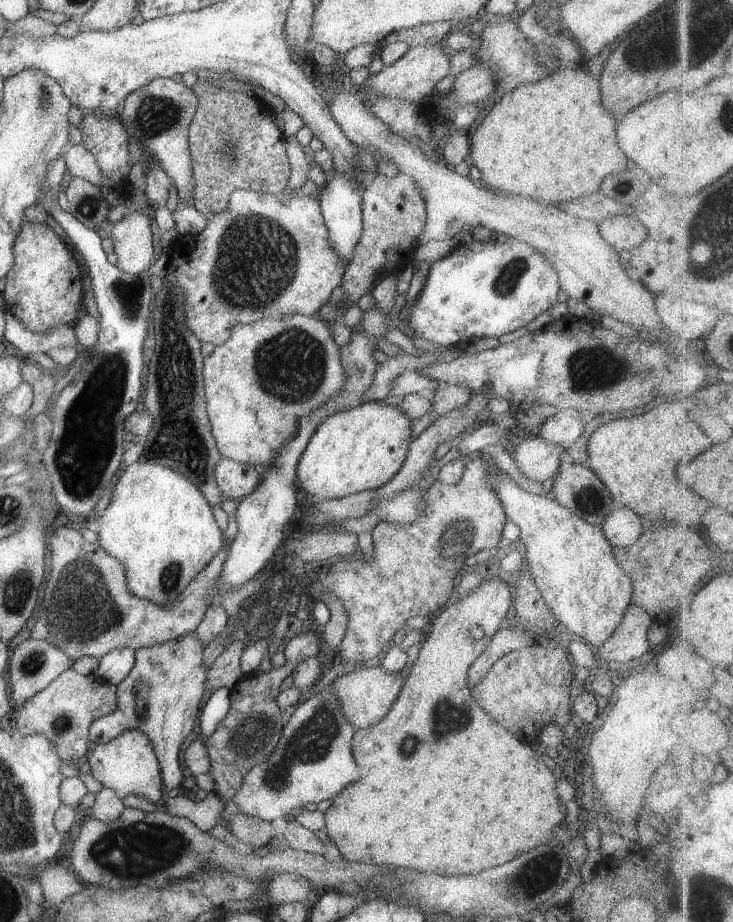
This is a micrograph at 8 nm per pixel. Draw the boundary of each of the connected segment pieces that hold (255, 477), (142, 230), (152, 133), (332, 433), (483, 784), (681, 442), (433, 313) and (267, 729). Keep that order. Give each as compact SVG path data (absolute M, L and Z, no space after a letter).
M221 457L215 464L215 482L225 499L241 500L261 482L261 471L247 464Z
M130 209L127 214L108 228L117 258L115 267L121 272L135 275L151 266L153 249L151 224L146 214Z
M164 77L150 81L146 86L141 86L132 91L118 107L115 114L117 115L121 126L125 128L128 137L133 137L139 142L143 152L152 160L155 160L163 168L163 171L169 178L178 194L178 201L184 201L187 206L191 206L194 201L194 181L193 172L191 172L191 156L188 146L188 127L195 114L197 98L193 90L184 86L182 82L174 82L171 77Z
M361 401L355 408L329 414L317 424L296 465L301 490L316 500L339 499L362 491L371 491L387 483L403 466L411 444L410 427L413 420L397 405Z
M492 576L483 577L479 585L469 591L467 596L459 596L454 604L439 610L431 619L430 632L419 645L420 649L416 657L408 664L411 672L405 678L405 684L401 686L401 692L386 716L383 716L377 724L367 726L355 731L350 742L352 758L359 768L361 778L349 786L345 786L341 792L337 792L331 799L331 806L322 814L324 828L330 841L335 844L342 859L347 861L358 861L361 863L375 865L390 865L397 869L413 869L424 873L435 873L436 875L470 875L476 872L491 868L536 846L545 844L553 838L554 829L565 817L563 805L557 799L555 792L555 777L545 768L541 758L529 748L529 743L520 741L502 726L499 726L475 701L471 689L468 687L466 678L468 669L483 652L483 648L489 644L493 634L506 622L512 606L513 594L508 582L501 578Z
M665 406L665 412L645 412L645 414L625 414L614 420L601 423L591 432L587 440L587 455L589 459L589 469L601 480L607 488L611 500L620 507L629 508L641 519L656 520L663 523L681 522L683 525L691 524L693 528L703 528L705 524L701 522L705 510L709 508L707 500L697 496L691 486L681 486L675 484L673 480L673 464L675 460L695 460L701 452L711 448L709 436L687 416L681 412L669 412Z
M492 238L486 242L471 240L467 244L456 244L448 256L429 266L423 288L407 310L407 328L413 330L412 341L418 338L431 340L445 347L463 347L474 338L499 338L525 327L537 315L550 309L557 301L560 285L555 268L549 260L535 252L531 246L525 246L521 240L510 238L498 244Z
M317 630L304 631L293 636L286 643L283 653L285 664L281 668L267 670L263 674L254 672L249 676L243 676L230 689L229 709L226 716L217 724L217 728L205 742L208 760L211 764L208 772L215 782L212 793L227 804L237 794L245 774L273 752L279 740L281 728L283 728L281 712L275 702L275 696L280 690L279 685L285 677L292 675L295 666L301 660L306 662L309 656L314 656L318 652L319 637L320 631Z

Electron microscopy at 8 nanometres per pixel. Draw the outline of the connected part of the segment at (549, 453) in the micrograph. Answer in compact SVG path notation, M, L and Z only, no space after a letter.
M538 436L530 440L522 437L516 442L514 466L527 480L534 480L547 486L557 473L561 462L558 456L564 449L565 446L545 442Z

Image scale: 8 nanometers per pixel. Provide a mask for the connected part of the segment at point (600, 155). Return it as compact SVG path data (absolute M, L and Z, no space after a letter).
M579 65L571 70L564 68L557 68L557 70L540 78L537 82L518 84L511 92L504 94L495 104L486 108L480 121L473 127L468 134L469 152L468 162L477 167L481 172L480 183L489 186L495 191L507 193L509 195L519 195L529 197L533 201L547 202L547 204L555 204L563 200L573 200L585 195L590 195L600 188L601 181L613 173L622 173L627 169L627 160L623 156L623 152L619 148L616 141L616 123L614 116L609 111L606 111L600 103L600 90L598 80L593 78L591 74L582 72Z

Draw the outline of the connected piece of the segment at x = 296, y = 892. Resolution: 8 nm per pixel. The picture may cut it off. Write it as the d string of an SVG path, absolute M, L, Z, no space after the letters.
M279 874L271 879L266 889L269 901L273 905L291 902L303 902L313 884L303 876L295 874Z

